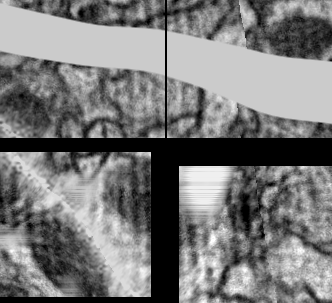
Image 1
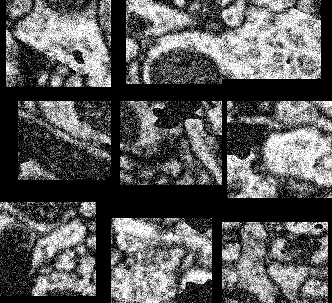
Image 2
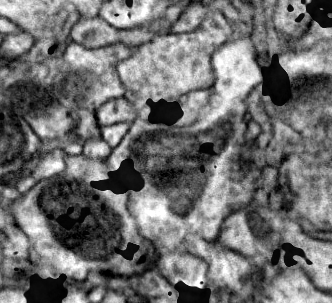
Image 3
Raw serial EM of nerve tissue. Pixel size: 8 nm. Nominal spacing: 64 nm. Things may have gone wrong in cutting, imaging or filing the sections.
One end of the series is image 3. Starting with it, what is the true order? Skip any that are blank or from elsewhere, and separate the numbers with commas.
3, 1, 2

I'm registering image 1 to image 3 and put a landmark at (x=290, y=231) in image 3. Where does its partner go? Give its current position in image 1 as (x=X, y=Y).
(x=292, y=244)

